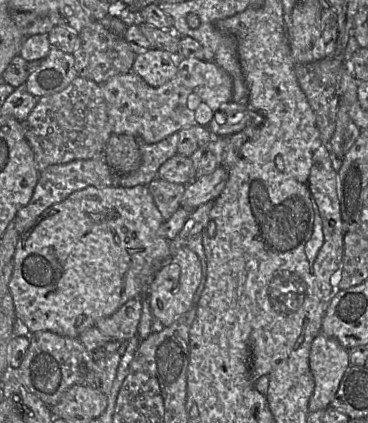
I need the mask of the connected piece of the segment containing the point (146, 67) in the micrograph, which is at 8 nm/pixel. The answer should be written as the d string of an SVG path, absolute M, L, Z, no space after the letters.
M151 48L136 55L133 71L152 87L160 87L175 77L179 55Z

